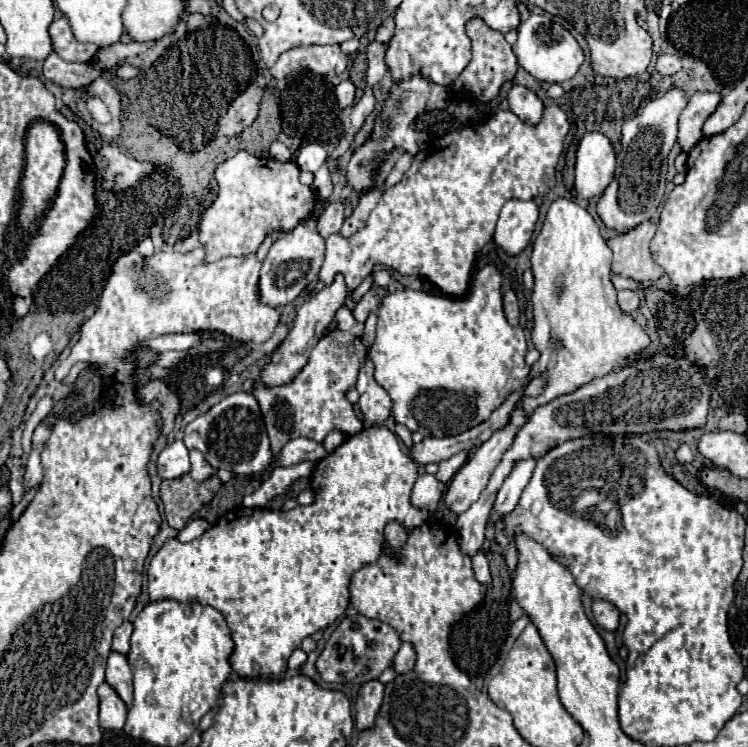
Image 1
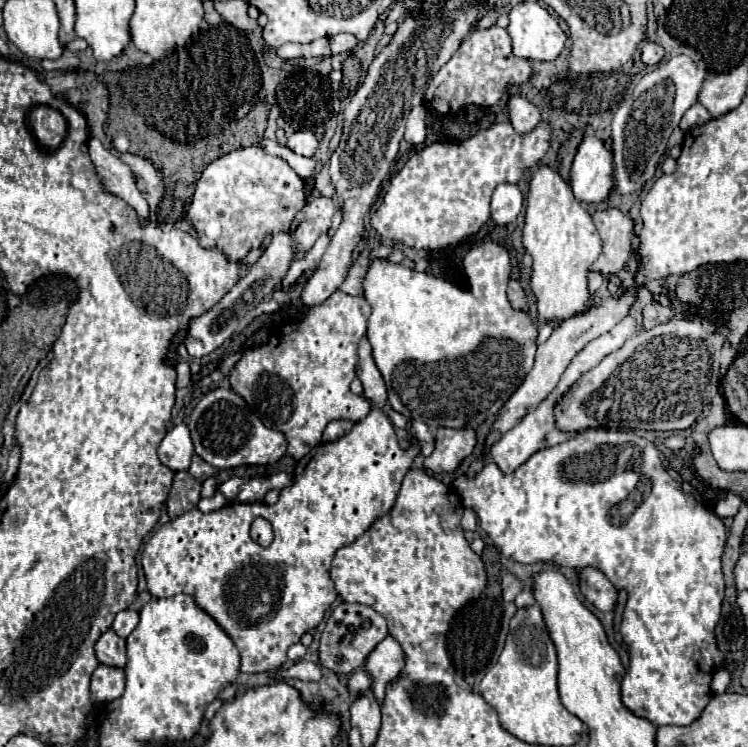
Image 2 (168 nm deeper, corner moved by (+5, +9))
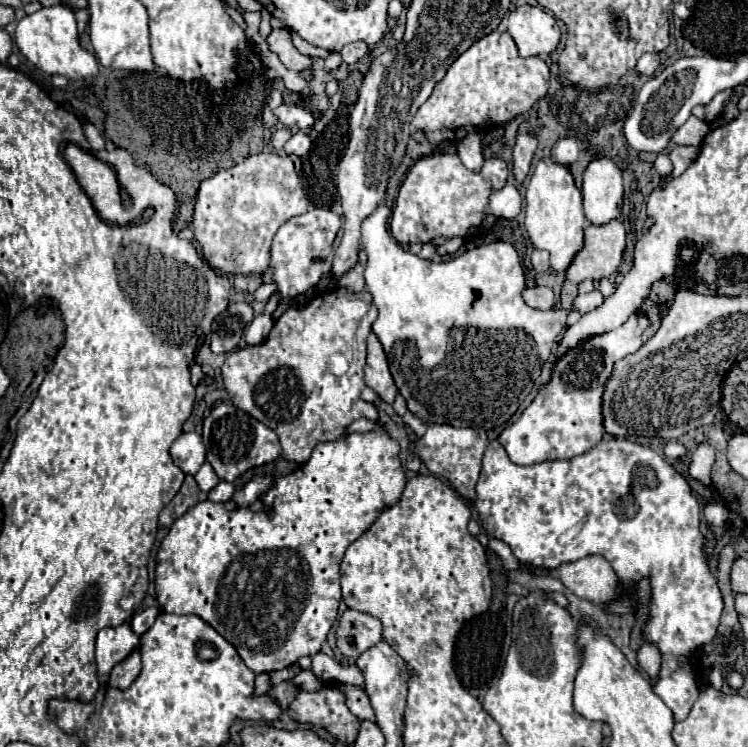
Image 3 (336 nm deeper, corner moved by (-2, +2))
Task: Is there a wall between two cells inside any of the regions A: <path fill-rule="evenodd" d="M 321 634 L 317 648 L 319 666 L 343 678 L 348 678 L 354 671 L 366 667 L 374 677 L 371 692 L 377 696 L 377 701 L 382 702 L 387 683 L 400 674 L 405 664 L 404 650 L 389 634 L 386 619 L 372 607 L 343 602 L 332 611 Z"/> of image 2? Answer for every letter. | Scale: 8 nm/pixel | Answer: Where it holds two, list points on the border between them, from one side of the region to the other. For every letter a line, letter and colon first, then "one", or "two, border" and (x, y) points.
A: two, border (389, 634), (369, 653), (366, 666)

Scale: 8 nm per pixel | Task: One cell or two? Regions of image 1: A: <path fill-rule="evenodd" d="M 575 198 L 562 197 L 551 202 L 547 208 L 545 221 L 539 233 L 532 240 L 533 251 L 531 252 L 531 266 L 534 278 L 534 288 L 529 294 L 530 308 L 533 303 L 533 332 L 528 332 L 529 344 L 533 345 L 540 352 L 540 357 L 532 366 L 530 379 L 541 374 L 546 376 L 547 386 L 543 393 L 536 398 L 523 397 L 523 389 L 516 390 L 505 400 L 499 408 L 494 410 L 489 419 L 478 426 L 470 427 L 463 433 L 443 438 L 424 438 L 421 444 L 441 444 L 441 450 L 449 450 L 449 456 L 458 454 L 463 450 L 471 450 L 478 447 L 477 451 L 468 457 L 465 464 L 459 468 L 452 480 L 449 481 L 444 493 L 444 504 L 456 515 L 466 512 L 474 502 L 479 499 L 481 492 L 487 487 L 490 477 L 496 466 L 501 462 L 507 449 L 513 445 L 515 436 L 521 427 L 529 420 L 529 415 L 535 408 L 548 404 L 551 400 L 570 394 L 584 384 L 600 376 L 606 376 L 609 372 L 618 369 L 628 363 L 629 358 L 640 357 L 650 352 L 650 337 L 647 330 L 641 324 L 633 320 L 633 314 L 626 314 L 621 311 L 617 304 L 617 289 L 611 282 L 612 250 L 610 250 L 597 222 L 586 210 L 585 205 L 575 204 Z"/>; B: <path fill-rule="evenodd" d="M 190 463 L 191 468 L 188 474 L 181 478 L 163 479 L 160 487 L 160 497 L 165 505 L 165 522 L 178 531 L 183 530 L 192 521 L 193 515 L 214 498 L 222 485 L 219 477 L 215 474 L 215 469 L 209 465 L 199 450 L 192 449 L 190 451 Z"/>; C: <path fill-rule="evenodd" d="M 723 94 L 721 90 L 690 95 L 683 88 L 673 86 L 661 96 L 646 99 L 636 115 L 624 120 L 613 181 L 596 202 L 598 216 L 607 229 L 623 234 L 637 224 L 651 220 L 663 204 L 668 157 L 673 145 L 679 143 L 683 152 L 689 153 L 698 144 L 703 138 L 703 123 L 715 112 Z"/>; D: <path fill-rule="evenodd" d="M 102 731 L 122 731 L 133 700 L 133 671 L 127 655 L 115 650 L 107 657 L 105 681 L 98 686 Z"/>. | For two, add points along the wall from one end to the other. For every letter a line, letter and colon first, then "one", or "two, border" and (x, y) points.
A: two, border (528, 415), (521, 405), (518, 404), (508, 414), (506, 422), (478, 447)
B: two, border (189, 473), (197, 481), (202, 481), (214, 475)
C: two, border (690, 95), (678, 119), (678, 142)
D: two, border (105, 680), (117, 694), (127, 707)

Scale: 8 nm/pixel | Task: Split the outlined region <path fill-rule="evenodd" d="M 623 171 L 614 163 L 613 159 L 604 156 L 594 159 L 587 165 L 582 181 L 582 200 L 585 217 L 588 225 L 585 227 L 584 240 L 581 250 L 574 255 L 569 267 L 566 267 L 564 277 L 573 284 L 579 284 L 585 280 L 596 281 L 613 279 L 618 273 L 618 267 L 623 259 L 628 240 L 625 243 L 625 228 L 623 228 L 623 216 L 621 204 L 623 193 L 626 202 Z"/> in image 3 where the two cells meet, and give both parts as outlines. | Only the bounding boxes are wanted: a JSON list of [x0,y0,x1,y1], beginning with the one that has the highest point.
[[582,156,626,226],[565,218,628,285]]

